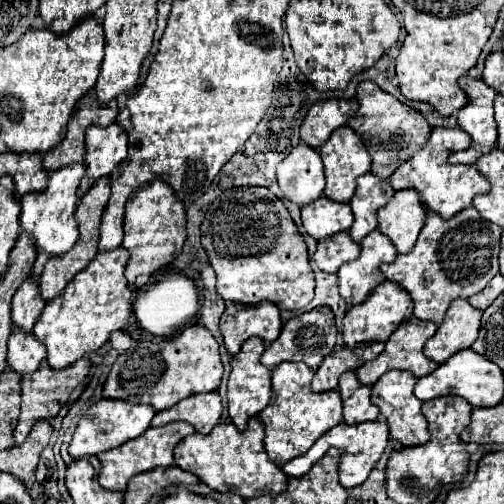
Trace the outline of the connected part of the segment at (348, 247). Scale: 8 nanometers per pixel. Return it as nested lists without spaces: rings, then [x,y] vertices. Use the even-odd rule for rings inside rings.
[[[341,232],[341,234],[319,240],[317,250],[313,254],[313,260],[319,266],[319,270],[329,272],[329,274],[337,274],[341,264],[359,258],[359,254],[361,254],[359,244],[353,242],[347,232]]]

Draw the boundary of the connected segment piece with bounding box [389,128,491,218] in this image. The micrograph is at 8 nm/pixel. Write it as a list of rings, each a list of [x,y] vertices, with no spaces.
[[[433,128],[427,146],[423,146],[413,158],[403,162],[391,174],[393,190],[413,188],[419,192],[421,202],[427,210],[441,214],[443,218],[453,218],[463,208],[469,208],[477,194],[485,194],[491,190],[489,182],[479,174],[475,166],[465,164],[449,164],[449,156],[457,150],[465,150],[471,146],[471,138],[461,128]]]

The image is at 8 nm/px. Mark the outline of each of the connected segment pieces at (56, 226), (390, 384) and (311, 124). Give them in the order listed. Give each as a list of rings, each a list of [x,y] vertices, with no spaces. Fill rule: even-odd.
[[[83,162],[65,166],[65,168],[49,174],[49,184],[43,192],[25,194],[25,198],[21,198],[19,224],[21,224],[23,232],[33,236],[37,252],[43,252],[47,256],[61,256],[61,254],[69,252],[73,248],[75,240],[79,238],[79,230],[77,230],[77,222],[73,218],[73,212],[77,208],[77,186],[79,186],[83,174],[85,174]]]
[[[391,370],[389,374],[383,374],[377,384],[373,384],[373,394],[371,402],[381,410],[385,416],[385,422],[389,426],[391,438],[399,440],[403,446],[419,446],[429,440],[427,432],[427,420],[421,414],[421,400],[413,394],[417,378],[405,370]]]
[[[329,98],[313,104],[301,124],[303,142],[311,148],[319,148],[331,136],[331,132],[339,126],[345,126],[355,112],[357,100]]]

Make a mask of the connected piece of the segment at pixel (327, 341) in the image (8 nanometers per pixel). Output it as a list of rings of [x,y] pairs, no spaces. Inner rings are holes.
[[[325,306],[313,308],[313,310],[309,310],[301,316],[295,316],[295,318],[287,320],[283,324],[283,330],[281,330],[279,338],[265,348],[265,352],[261,356],[261,364],[267,366],[267,368],[275,368],[279,362],[293,360],[293,362],[305,362],[307,366],[311,366],[315,370],[321,364],[321,360],[329,352],[333,352],[335,338],[337,338],[337,328],[335,328],[333,312]]]

